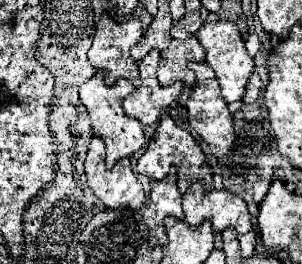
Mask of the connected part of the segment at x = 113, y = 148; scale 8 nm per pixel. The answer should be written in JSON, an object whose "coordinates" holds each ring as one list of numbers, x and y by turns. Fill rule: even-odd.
{"coordinates":[[96,73,92,79,88,79,86,83,80,85,80,101,88,109,94,135,106,143,106,167,108,169,112,169,122,157,134,155,146,143,142,123,138,119,128,117,122,109,122,101,132,89,134,89,132,83,128,83,126,79,118,79,112,87,108,87,108,85,104,85,104,75,100,75,100,73]]}

